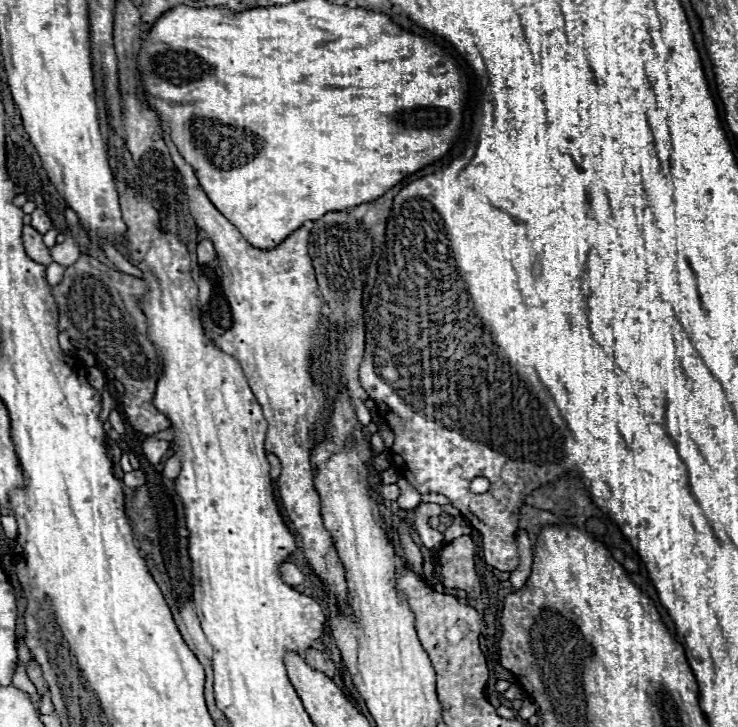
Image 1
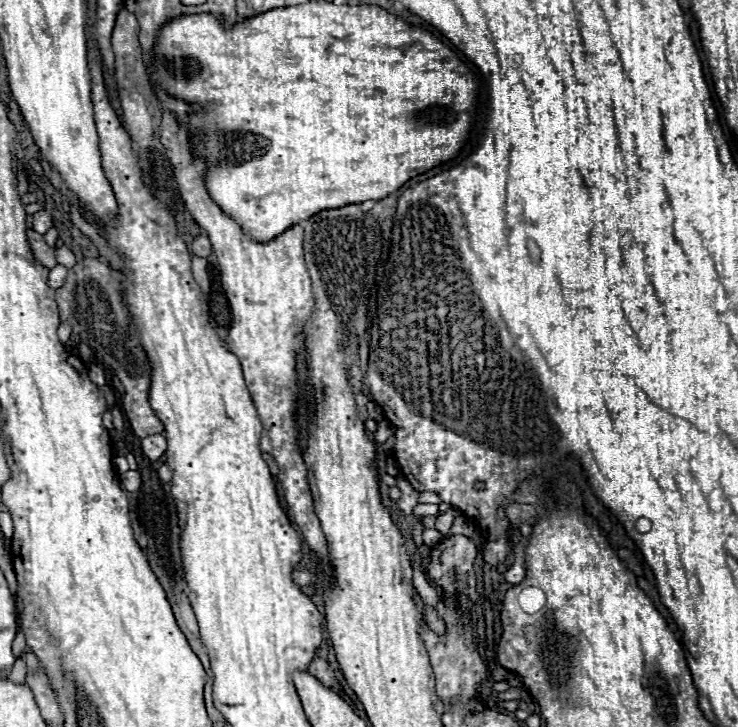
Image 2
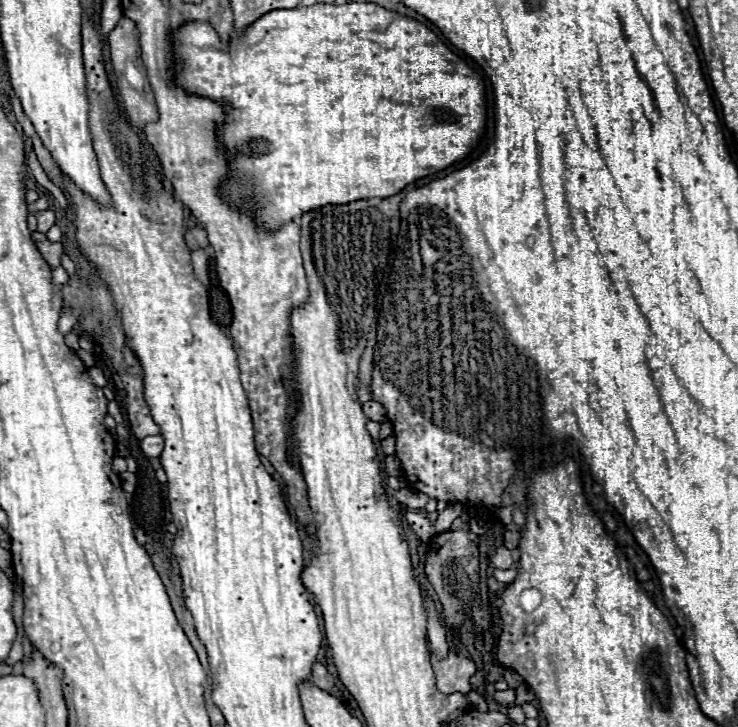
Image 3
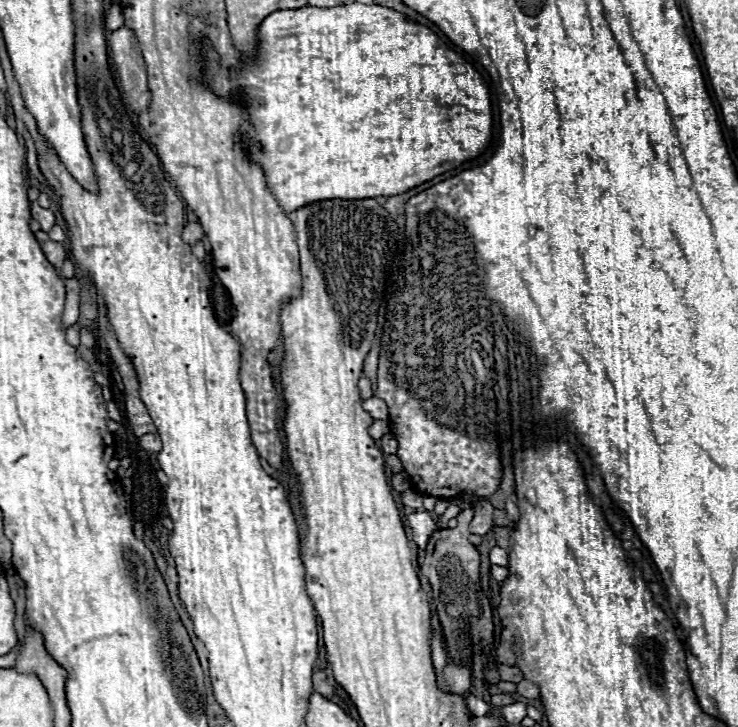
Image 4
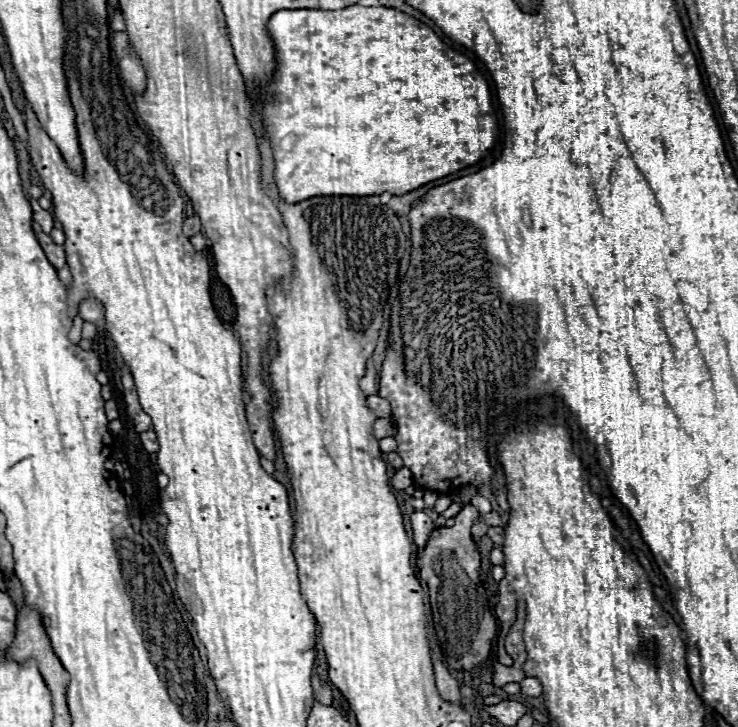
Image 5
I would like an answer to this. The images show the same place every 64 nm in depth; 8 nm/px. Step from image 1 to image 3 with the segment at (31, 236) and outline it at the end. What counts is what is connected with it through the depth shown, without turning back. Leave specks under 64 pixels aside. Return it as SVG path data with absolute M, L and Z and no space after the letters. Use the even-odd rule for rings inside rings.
M32 232L32 240L38 248L38 252L42 254L42 258L52 266L60 266L60 256L62 256L62 244L60 242L48 242L48 238L40 232Z

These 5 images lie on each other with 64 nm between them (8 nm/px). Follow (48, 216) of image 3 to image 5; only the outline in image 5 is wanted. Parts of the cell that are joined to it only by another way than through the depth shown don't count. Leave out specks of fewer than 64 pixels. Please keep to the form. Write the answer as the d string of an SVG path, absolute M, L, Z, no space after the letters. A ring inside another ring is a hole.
M30 200L30 204L32 204L32 210L34 210L34 222L38 222L42 226L42 230L46 234L50 234L50 230L54 228L54 216L48 210L40 208L38 200Z

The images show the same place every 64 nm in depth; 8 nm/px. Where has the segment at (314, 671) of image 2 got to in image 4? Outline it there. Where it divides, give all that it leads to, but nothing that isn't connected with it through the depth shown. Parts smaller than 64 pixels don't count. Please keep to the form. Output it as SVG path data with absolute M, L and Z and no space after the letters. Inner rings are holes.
M316 670L314 672L314 690L316 692L320 692L320 694L324 694L326 698L332 698L332 684L328 682L328 678L326 678L326 674L324 674L324 670Z

